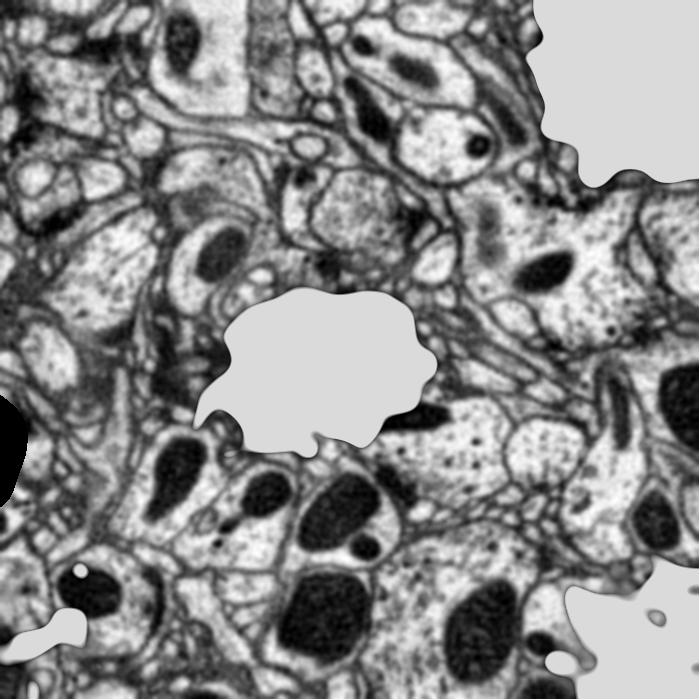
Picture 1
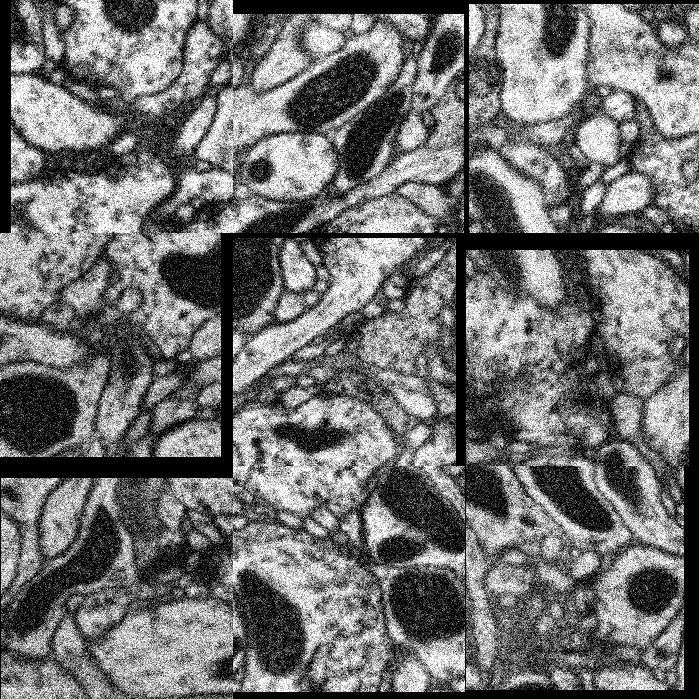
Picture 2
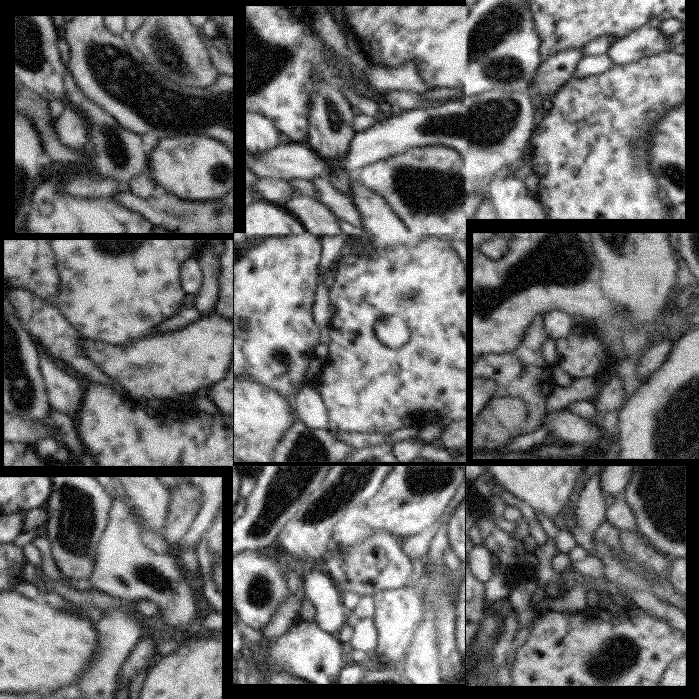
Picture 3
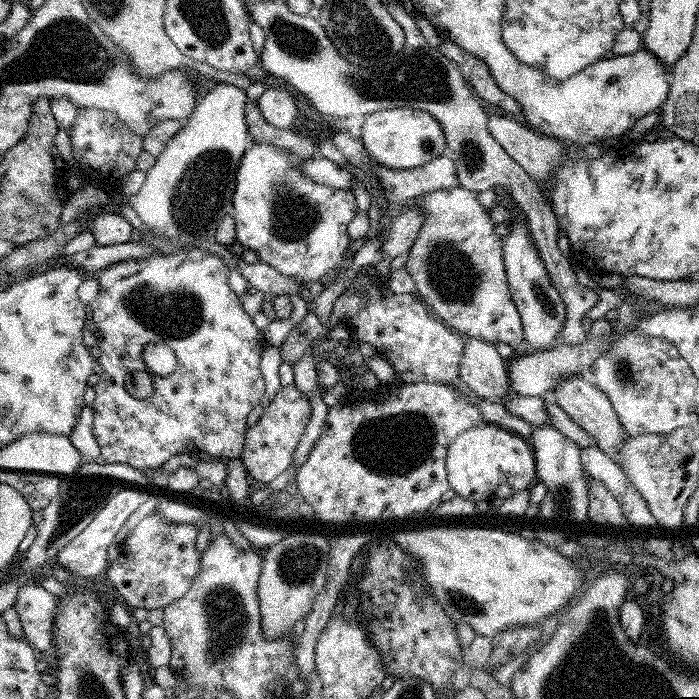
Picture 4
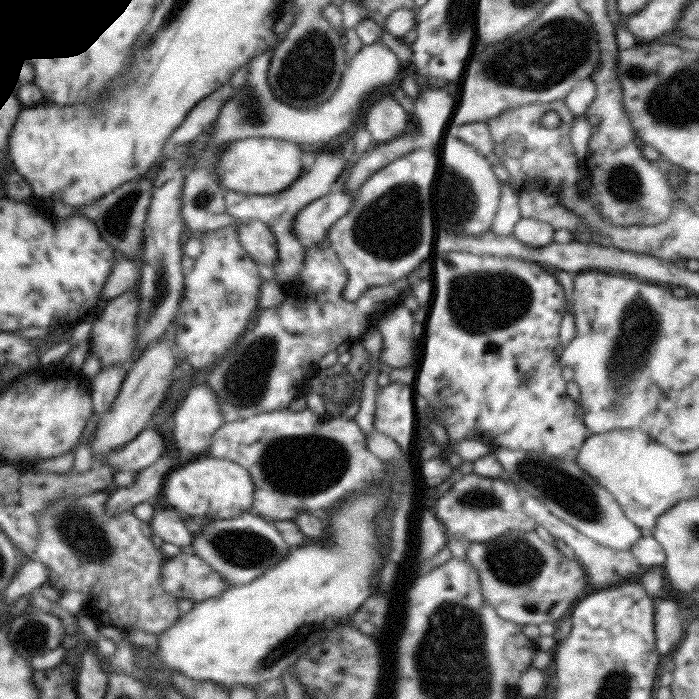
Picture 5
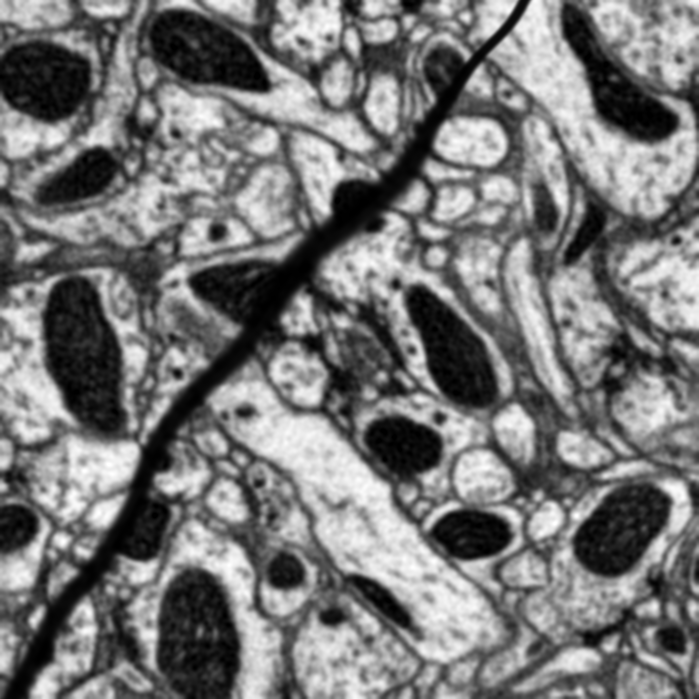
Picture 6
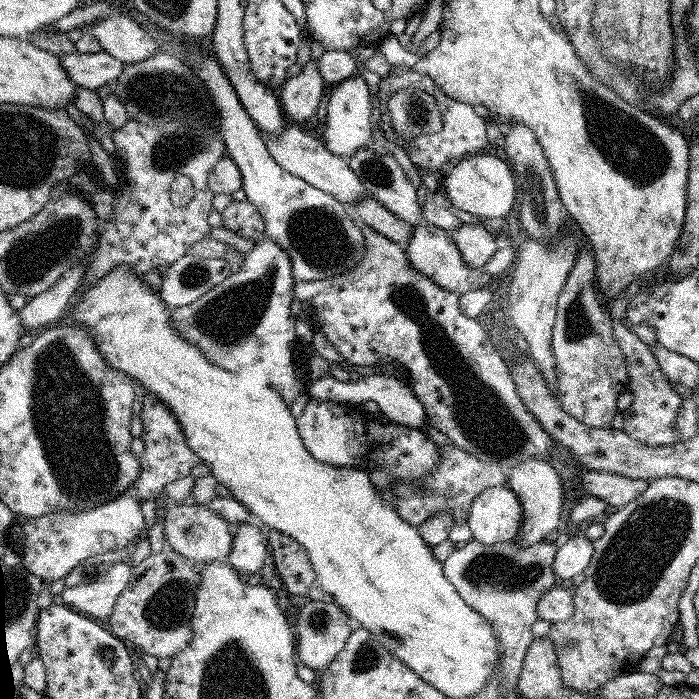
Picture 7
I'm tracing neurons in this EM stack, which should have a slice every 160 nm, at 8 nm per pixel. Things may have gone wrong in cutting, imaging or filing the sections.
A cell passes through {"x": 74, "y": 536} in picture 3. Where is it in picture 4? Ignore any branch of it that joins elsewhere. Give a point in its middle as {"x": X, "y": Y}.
{"x": 556, "y": 461}

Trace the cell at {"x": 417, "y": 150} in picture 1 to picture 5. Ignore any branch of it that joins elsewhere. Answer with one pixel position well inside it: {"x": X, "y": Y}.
{"x": 251, "y": 165}

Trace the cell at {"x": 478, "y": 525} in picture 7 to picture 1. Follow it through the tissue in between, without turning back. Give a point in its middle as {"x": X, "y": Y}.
{"x": 540, "y": 454}

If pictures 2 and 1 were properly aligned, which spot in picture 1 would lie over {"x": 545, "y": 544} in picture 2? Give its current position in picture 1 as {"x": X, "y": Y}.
{"x": 192, "y": 548}

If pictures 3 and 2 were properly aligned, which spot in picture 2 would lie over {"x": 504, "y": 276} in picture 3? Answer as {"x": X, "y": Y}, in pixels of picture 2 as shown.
{"x": 668, "y": 54}

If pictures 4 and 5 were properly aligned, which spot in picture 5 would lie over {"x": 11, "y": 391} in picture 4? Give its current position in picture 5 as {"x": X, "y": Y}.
{"x": 654, "y": 378}

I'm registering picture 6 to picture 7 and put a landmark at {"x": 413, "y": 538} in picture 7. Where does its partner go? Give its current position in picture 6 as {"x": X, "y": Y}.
{"x": 389, "y": 489}

